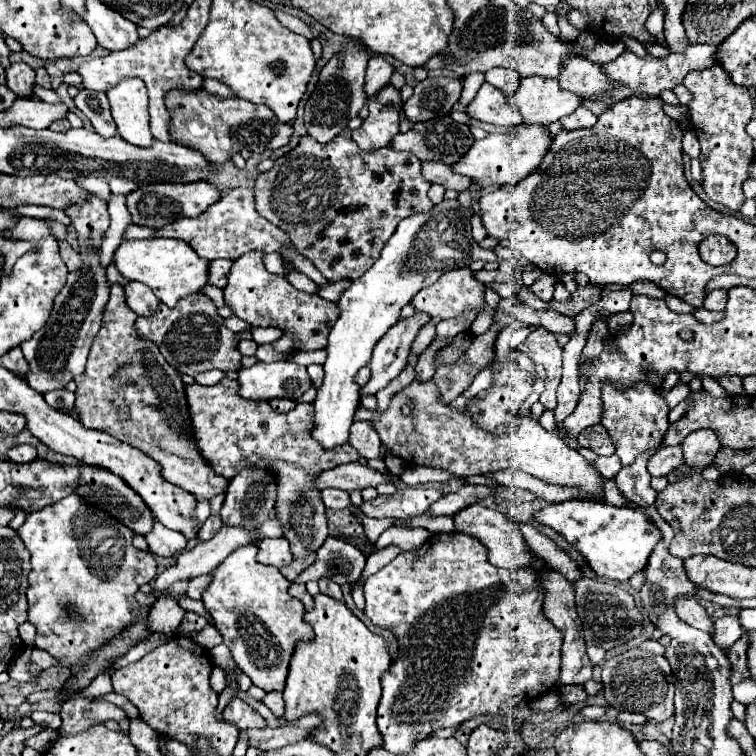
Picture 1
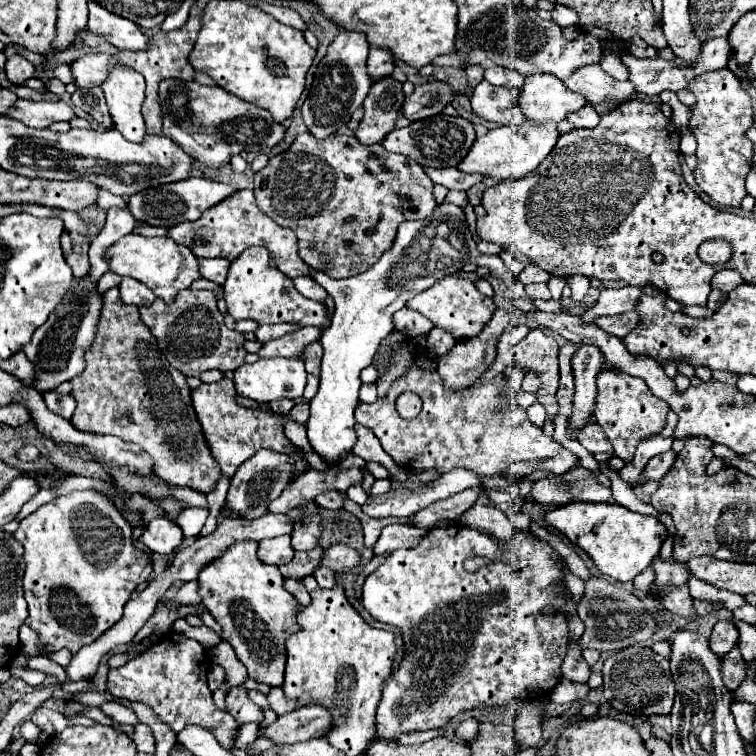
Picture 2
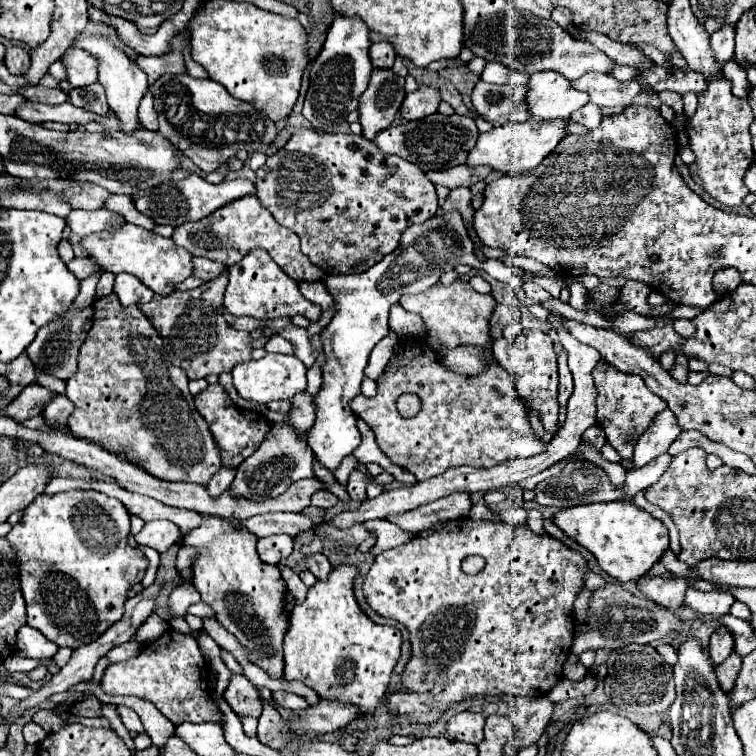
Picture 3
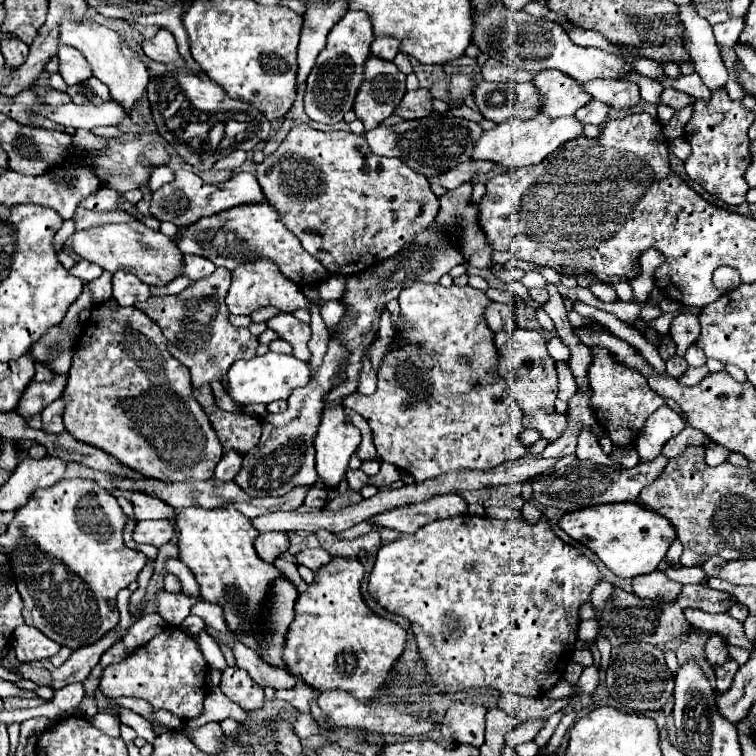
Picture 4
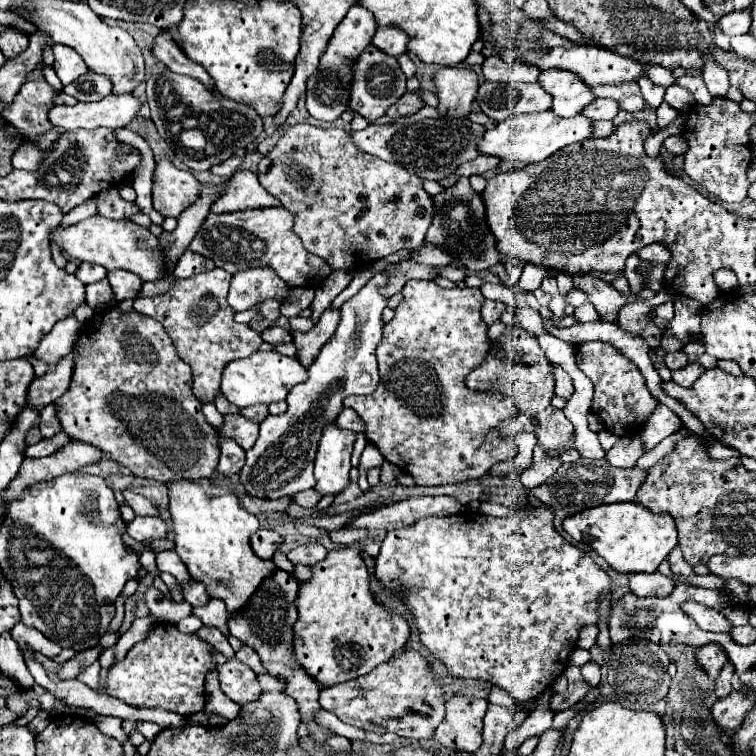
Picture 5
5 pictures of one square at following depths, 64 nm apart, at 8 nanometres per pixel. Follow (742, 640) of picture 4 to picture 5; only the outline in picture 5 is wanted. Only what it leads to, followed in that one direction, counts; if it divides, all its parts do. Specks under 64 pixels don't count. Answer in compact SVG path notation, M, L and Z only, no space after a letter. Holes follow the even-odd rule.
M686 600L682 604L682 610L704 630L710 630L710 632L726 632L730 634L732 632L732 626L730 622L726 622L718 610L710 608L710 606L704 606L700 602L694 602L694 600Z

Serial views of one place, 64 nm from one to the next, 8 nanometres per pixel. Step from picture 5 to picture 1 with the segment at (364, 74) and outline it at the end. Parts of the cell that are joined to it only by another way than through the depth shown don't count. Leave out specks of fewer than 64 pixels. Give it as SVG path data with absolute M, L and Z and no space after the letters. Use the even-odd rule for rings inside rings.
M392 84L384 86L376 96L372 96L372 100L368 100L368 110L368 118L352 132L352 138L362 150L370 152L388 146L392 136L398 134L402 110L400 90Z

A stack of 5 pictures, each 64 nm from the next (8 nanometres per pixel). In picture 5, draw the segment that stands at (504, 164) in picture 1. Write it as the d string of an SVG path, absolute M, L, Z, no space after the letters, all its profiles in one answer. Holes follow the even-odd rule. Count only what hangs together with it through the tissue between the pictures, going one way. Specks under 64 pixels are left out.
M552 110L520 114L520 116L512 116L508 120L504 120L504 122L498 122L496 128L488 130L480 140L480 154L498 156L508 162L534 164L534 162L540 162L540 160L552 156L554 152L558 152L560 148L564 148L568 144L590 138L592 134L594 134L592 120L586 118L584 114L578 114L572 118L560 118Z

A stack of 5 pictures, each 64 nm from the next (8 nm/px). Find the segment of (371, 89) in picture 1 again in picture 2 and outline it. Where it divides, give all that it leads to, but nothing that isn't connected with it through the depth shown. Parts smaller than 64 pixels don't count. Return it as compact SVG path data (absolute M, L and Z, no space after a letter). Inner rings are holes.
M370 48L368 56L368 74L372 80L380 80L384 76L390 76L394 70L394 56L388 48Z

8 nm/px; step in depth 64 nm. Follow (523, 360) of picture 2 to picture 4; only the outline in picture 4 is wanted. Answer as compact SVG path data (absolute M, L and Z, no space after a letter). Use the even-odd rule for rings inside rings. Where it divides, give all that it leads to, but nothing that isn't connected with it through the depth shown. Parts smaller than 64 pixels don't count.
M520 326L514 328L501 354L498 354L498 364L496 364L494 374L508 382L512 398L516 398L516 402L522 408L524 428L536 428L542 434L542 438L548 442L554 442L564 434L568 420L564 414L560 414L554 408L556 392L558 392L556 366L554 366L554 360L546 352L544 338L540 336L540 332L526 330Z

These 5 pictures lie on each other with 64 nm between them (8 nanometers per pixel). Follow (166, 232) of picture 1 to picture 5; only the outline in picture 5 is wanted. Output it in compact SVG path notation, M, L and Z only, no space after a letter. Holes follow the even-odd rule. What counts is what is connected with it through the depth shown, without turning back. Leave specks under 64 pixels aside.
M258 208L232 214L212 212L188 250L214 260L216 266L230 274L236 274L244 268L272 268L288 286L318 288L332 272L326 260L306 252L302 240L292 232L292 212L286 208Z

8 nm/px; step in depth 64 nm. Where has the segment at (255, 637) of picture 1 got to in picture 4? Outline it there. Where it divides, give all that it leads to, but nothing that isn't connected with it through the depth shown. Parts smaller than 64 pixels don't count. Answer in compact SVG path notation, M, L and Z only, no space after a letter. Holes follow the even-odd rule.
M232 504L220 508L176 508L176 530L178 530L178 558L192 570L200 584L202 598L224 608L224 618L230 632L250 632L256 628L256 616L260 614L260 602L268 592L272 580L280 576L274 564L266 564L254 550L254 538L258 536L252 528L252 520L232 508Z

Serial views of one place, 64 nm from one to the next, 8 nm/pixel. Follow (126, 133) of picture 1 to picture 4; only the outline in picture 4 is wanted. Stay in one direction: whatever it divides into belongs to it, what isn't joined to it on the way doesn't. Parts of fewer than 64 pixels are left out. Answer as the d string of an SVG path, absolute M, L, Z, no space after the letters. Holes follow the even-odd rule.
M66 12L60 20L58 38L60 38L60 44L72 46L84 54L94 76L100 78L104 84L108 84L112 100L132 108L134 102L142 96L142 92L148 84L148 70L146 70L144 62L140 60L140 56L136 54L136 50L132 46L128 46L128 42L124 40L124 36L120 32L94 22L88 14L84 14L82 20L76 22L72 18L72 12Z

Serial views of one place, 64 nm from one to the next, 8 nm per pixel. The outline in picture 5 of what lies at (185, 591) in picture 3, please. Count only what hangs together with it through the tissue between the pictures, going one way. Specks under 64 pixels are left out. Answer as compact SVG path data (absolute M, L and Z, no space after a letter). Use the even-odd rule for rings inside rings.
M148 586L148 588L146 588L144 602L146 602L146 606L150 608L150 614L152 614L158 622L164 622L164 624L176 624L176 622L180 622L182 618L190 616L190 612L192 612L192 606L190 606L188 602L176 604L176 602L172 602L172 600L166 600L164 594L162 594L160 590L156 590L154 586Z

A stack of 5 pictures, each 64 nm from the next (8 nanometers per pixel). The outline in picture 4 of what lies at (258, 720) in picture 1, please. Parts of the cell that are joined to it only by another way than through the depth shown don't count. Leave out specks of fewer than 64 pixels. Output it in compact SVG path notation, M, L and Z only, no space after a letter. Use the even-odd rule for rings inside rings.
M228 666L222 672L220 690L244 710L256 710L264 702L264 690L250 678L244 668Z

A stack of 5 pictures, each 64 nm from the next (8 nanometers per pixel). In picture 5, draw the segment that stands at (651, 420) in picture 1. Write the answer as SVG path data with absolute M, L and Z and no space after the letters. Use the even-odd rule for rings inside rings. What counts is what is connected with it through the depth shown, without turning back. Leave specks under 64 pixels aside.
M582 342L576 346L578 368L592 380L594 384L594 400L592 412L604 422L606 430L616 436L636 434L644 420L654 412L658 402L646 388L646 380L636 368L634 362L624 358L616 348L604 342Z

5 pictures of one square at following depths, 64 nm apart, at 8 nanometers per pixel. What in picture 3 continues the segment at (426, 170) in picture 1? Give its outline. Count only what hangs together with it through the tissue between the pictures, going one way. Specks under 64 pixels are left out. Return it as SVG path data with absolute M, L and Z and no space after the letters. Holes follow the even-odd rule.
M460 166L460 168L448 168L448 170L436 170L436 172L428 172L428 180L432 184L440 184L446 188L458 188L458 186L472 186L478 180L484 180L488 174L492 172L492 168L488 166Z

